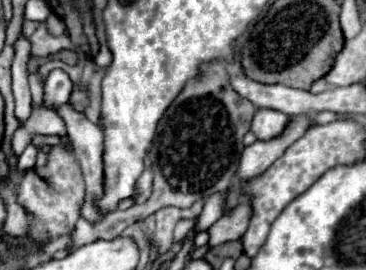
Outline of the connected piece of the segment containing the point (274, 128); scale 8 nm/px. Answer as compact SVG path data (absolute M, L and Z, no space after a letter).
M256 109L250 131L260 139L260 141L268 141L272 137L278 137L278 133L282 133L282 129L288 123L288 115L274 111L274 109Z

